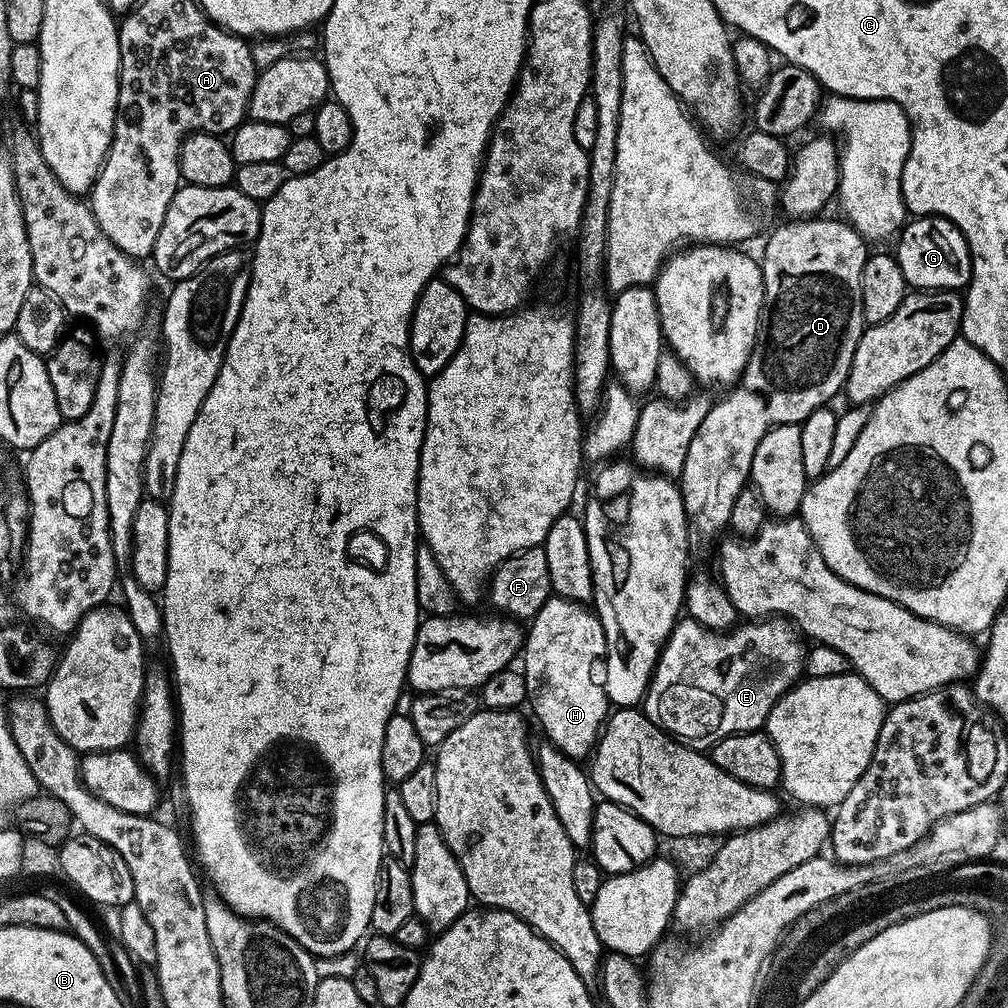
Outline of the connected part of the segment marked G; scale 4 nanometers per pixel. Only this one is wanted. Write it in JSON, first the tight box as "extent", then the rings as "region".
{"extent":[894,216,972,290],"region":[[[944,216],[909,219],[898,233],[894,255],[912,290],[964,290],[972,278],[972,255],[966,238]]]}

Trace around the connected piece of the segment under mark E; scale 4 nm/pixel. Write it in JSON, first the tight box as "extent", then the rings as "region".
{"extent":[642,618,806,750],"region":[[[681,618],[672,627],[672,633],[669,634],[668,640],[664,643],[663,648],[660,649],[660,656],[656,660],[656,669],[652,671],[652,680],[648,683],[647,692],[644,693],[642,710],[650,718],[650,722],[659,724],[663,732],[668,733],[668,735],[680,741],[680,743],[687,744],[688,747],[697,750],[711,749],[712,745],[719,740],[735,733],[761,731],[765,727],[767,716],[770,714],[770,710],[774,707],[776,701],[795,687],[801,677],[805,675],[805,655],[806,644],[802,639],[801,633],[789,621],[783,618],[756,618],[751,622],[737,623],[735,628],[726,632],[715,632],[706,626],[702,626],[696,620]]]}

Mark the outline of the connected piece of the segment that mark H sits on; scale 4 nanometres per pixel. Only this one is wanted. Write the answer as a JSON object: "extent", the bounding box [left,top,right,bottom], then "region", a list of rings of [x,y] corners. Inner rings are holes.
{"extent":[522,594,610,762],"region":[[[553,594],[527,625],[522,645],[522,660],[524,656],[522,671],[526,678],[527,707],[532,707],[547,743],[558,746],[562,754],[577,762],[587,761],[591,757],[604,722],[610,715],[608,691],[604,688],[606,686],[604,657],[607,655],[606,634],[600,617],[591,607],[582,605],[577,600],[567,600],[565,596]]]}

